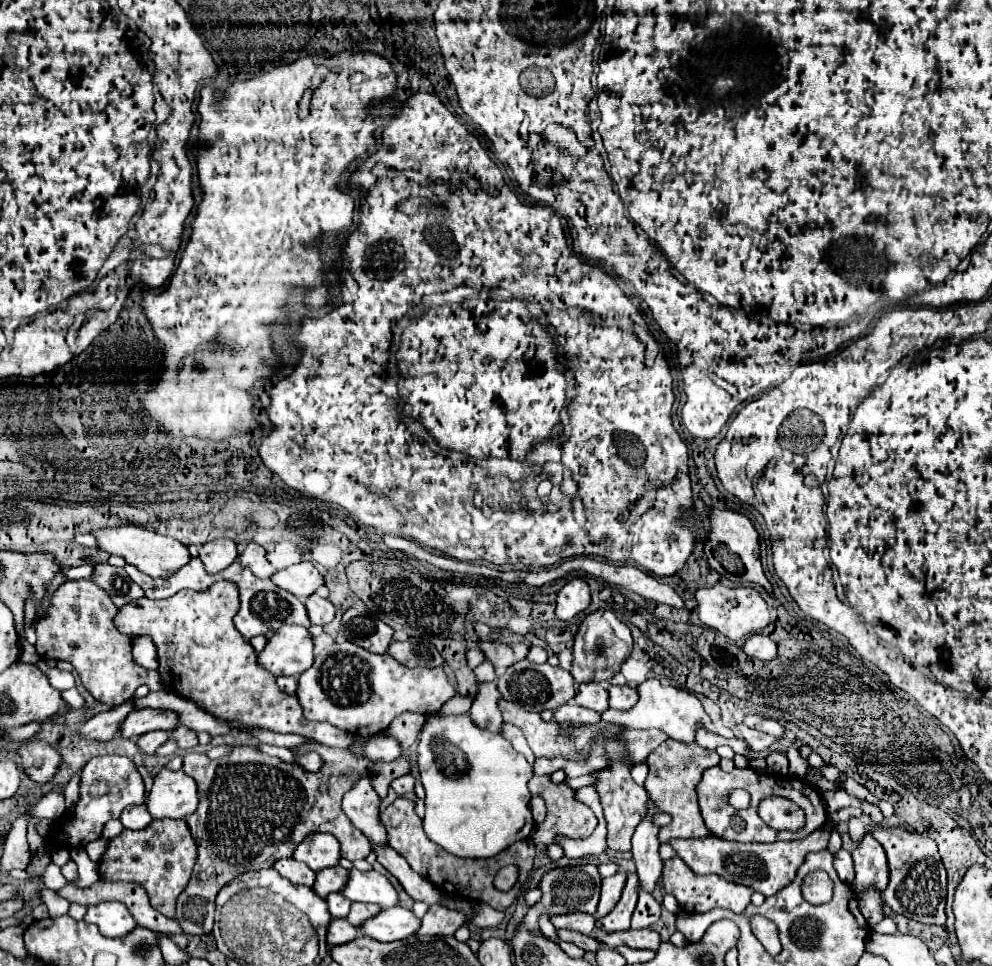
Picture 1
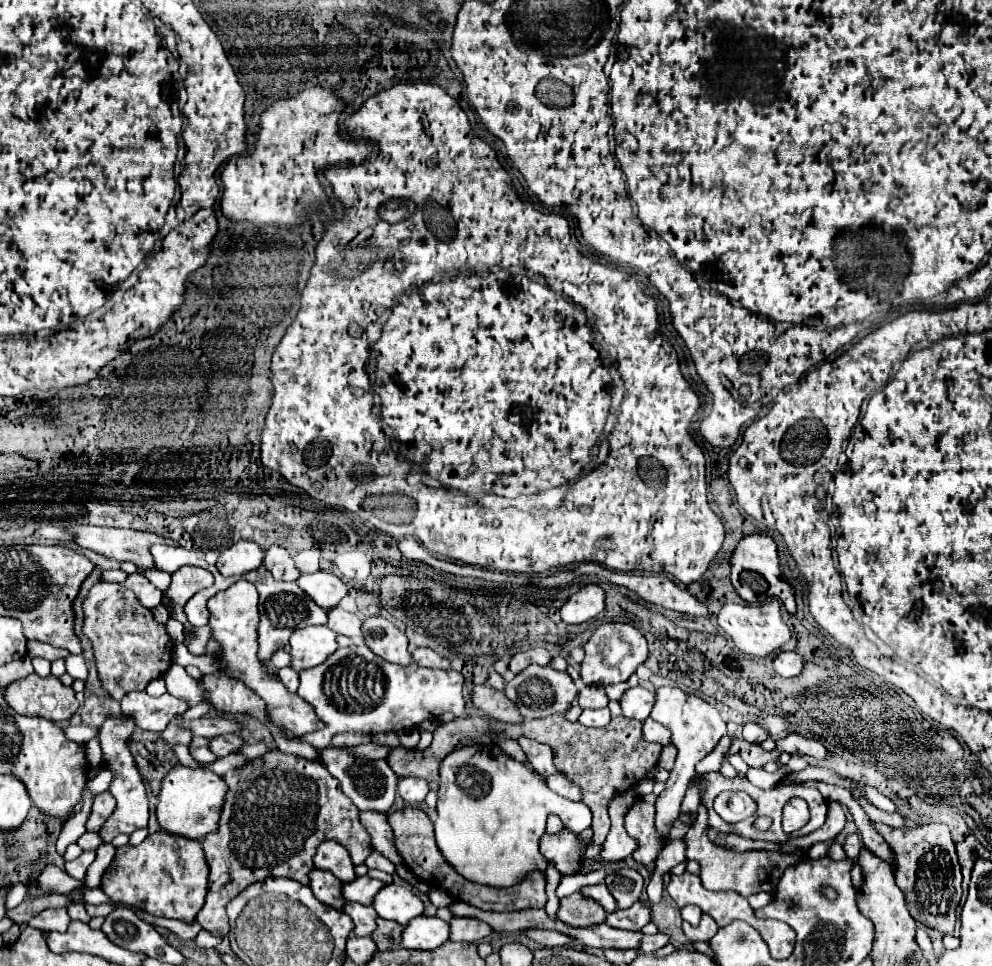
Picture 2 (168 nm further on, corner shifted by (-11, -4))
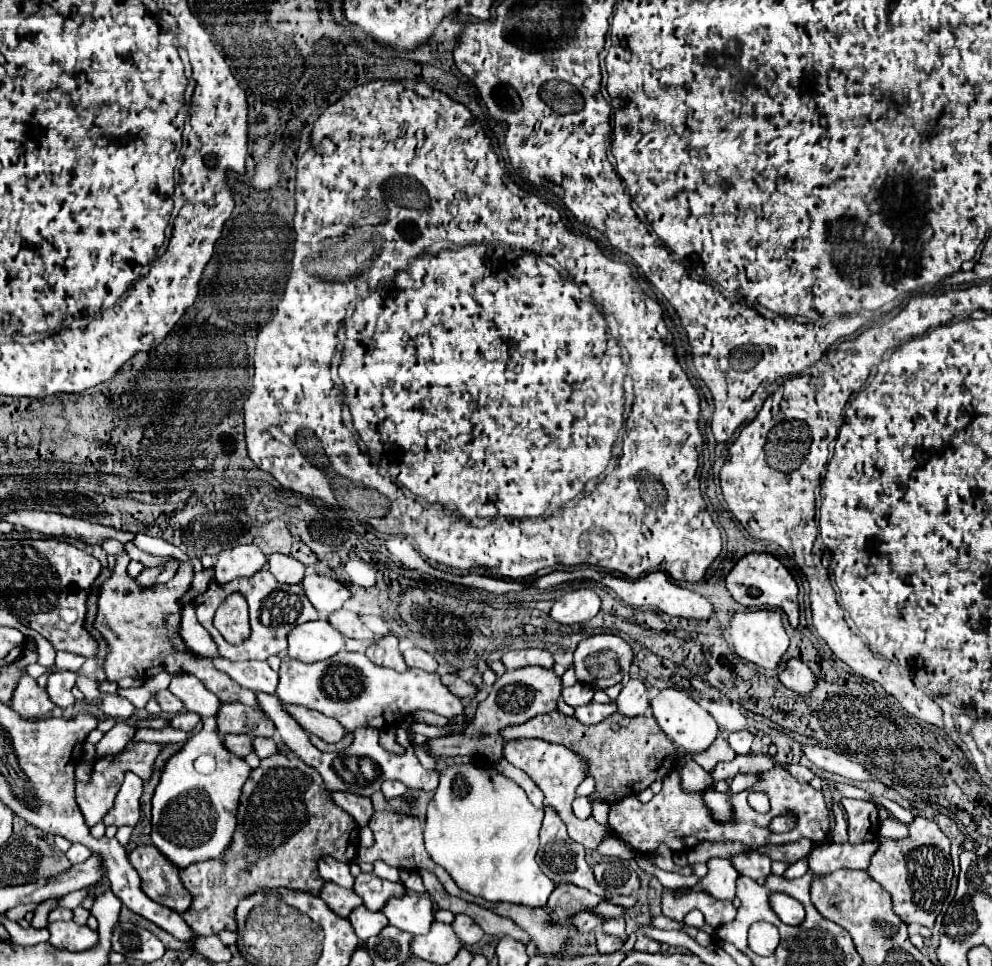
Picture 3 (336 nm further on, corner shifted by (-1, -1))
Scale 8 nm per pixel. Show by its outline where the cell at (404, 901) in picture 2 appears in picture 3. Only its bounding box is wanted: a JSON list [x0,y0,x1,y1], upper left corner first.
[383,896,435,936]

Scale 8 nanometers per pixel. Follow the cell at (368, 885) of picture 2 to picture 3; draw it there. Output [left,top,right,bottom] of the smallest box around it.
[355,874,407,912]

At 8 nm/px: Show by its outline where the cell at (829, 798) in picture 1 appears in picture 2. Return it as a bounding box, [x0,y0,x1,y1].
[877,823,961,933]

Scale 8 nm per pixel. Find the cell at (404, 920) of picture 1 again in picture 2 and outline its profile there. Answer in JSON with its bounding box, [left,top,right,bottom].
[401,915,449,949]

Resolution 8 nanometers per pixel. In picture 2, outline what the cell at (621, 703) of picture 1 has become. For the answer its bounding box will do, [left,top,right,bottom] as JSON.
[619,687,655,721]

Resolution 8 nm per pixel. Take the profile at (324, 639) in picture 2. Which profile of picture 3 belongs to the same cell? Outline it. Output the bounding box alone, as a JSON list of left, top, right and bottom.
[289,620,345,662]

